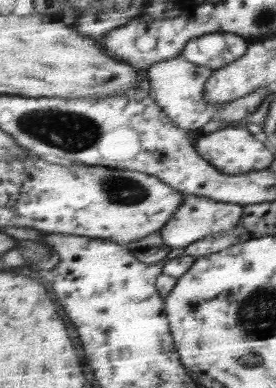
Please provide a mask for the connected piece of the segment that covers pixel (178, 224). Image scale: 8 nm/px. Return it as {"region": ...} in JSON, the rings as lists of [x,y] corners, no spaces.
{"region":[[[186,194],[187,200],[183,202],[183,207],[175,214],[175,219],[171,220],[161,231],[161,235],[166,245],[175,248],[189,247],[196,242],[206,240],[207,237],[219,233],[234,232],[243,221],[243,205],[231,205],[223,201],[207,199],[207,197],[197,197],[197,195]]]}

